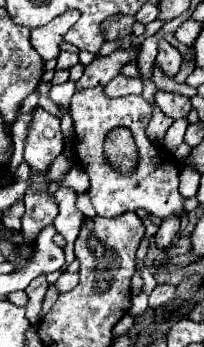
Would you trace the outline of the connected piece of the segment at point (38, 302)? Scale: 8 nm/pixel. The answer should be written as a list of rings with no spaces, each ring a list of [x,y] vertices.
[[[46,274],[34,278],[34,280],[28,284],[28,288],[26,288],[26,294],[28,294],[28,298],[30,298],[30,302],[28,302],[28,306],[26,306],[28,314],[36,316],[36,314],[40,312],[40,306],[42,306],[42,300],[44,300],[44,294],[46,294],[48,286],[50,286],[50,284],[48,284],[48,280],[46,280]]]

